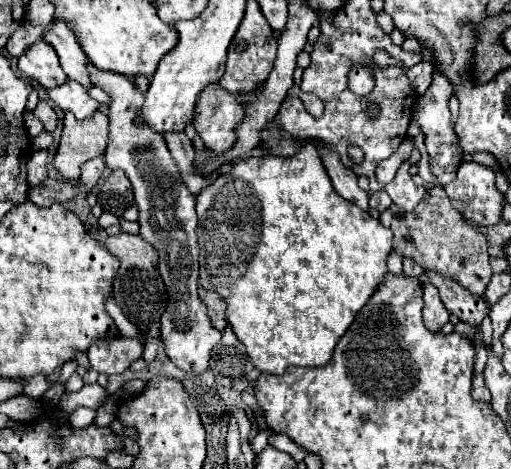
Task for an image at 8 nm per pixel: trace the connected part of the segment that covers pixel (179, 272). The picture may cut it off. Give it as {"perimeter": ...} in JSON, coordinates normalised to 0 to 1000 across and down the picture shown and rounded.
{"perimeter":[[[170,130],[178,177],[213,203],[213,313],[205,322],[209,360],[237,360],[260,390],[264,433],[272,441],[272,501],[311,535],[311,582],[327,608],[327,659],[315,676],[315,719],[331,765],[358,791],[397,795],[409,778],[413,744],[429,731],[432,706],[413,693],[409,659],[389,633],[389,514],[382,505],[386,454],[382,420],[350,382],[346,348],[339,343],[323,296],[295,275],[264,275],[260,254],[280,220],[280,194],[268,181],[217,151],[186,147]]]}

